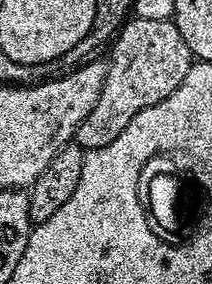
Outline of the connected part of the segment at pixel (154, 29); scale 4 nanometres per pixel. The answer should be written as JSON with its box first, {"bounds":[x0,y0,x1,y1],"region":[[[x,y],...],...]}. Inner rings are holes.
{"bounds":[76,17,192,150],"region":[[[142,17],[127,19],[112,41],[109,56],[100,98],[96,98],[96,106],[92,106],[88,118],[80,122],[76,133],[76,143],[84,150],[108,146],[140,110],[164,102],[164,98],[188,78],[192,66],[188,42],[180,38],[180,30],[170,18],[158,21]]]}

